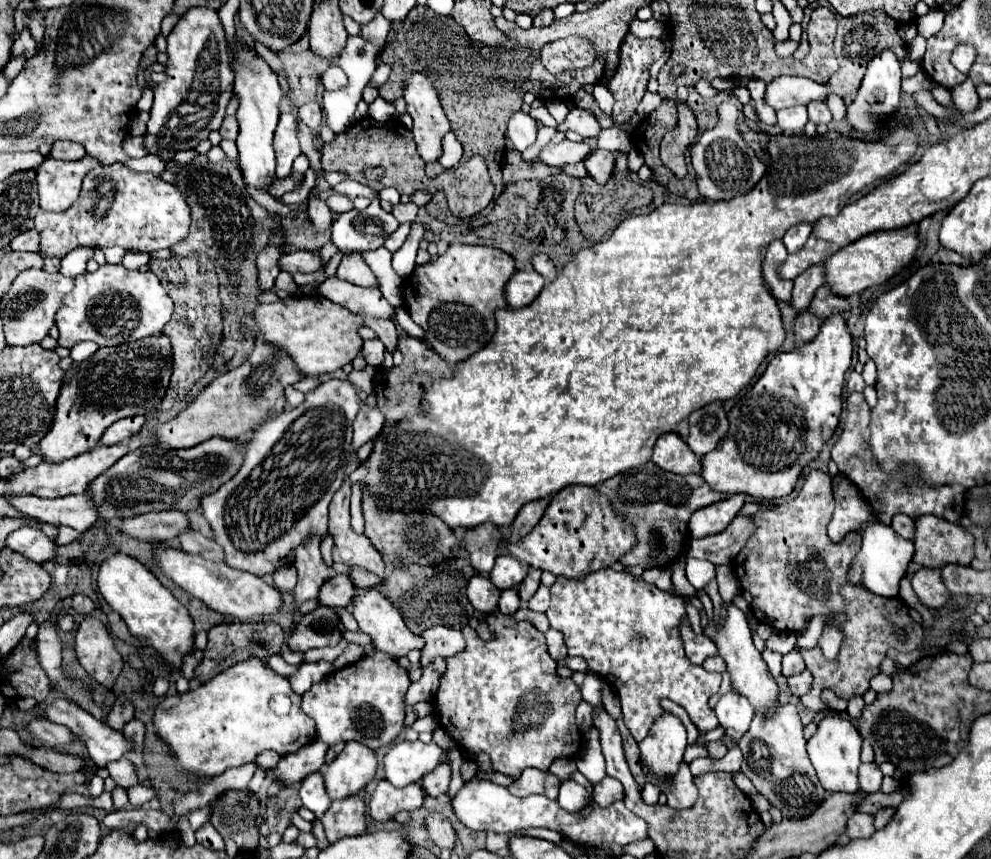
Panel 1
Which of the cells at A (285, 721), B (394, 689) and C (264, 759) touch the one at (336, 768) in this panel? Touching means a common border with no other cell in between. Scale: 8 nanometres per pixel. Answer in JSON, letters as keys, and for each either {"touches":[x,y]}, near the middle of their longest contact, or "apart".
{"A":"apart","B":{"touches":[363,744]},"C":"apart"}

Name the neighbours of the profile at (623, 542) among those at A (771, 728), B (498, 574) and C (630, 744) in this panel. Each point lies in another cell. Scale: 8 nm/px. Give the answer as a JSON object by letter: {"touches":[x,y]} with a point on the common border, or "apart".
{"A":"apart","B":{"touches":[519,560]},"C":"apart"}

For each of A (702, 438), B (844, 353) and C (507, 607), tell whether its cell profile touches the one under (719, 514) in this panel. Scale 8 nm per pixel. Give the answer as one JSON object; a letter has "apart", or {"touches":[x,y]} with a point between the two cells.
{"A":"apart","B":{"touches":[738,493]},"C":"apart"}

